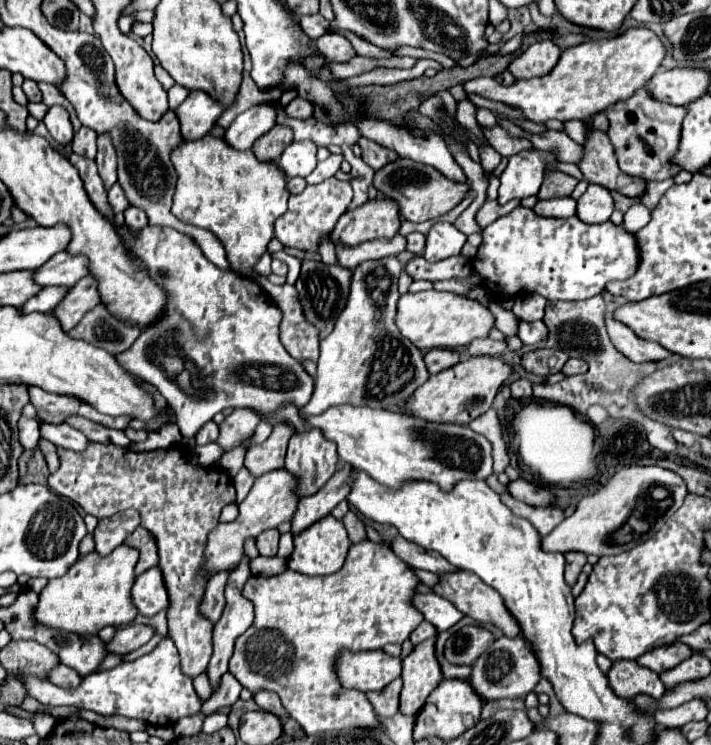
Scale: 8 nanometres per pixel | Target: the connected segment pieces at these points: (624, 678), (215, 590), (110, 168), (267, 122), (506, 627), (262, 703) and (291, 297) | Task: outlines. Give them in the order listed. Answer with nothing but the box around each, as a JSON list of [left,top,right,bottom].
[[608,662,664,702],[200,574,228,624],[96,134,116,190],[224,102,276,150],[432,572,522,638],[254,692,288,718],[256,276,320,364]]

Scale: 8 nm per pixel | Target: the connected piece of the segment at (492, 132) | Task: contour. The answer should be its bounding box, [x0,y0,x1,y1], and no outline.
[480,124,534,158]

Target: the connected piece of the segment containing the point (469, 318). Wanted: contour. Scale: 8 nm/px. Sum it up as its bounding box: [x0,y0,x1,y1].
[396,292,494,350]

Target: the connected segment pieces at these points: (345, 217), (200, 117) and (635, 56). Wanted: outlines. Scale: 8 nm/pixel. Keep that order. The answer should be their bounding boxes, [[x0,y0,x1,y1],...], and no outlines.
[[332,198,400,246],[174,94,220,140],[464,28,664,124]]

